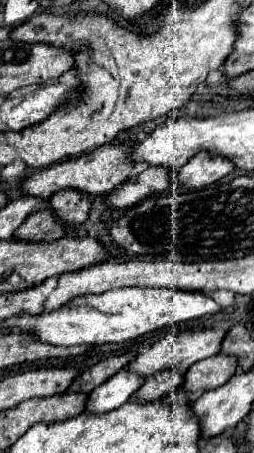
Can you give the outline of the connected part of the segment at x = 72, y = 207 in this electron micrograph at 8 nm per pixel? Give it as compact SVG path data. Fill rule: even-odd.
M57 191L49 199L49 205L51 211L55 211L55 215L59 215L63 223L67 223L67 227L79 227L81 223L85 223L91 209L89 197L81 191Z

